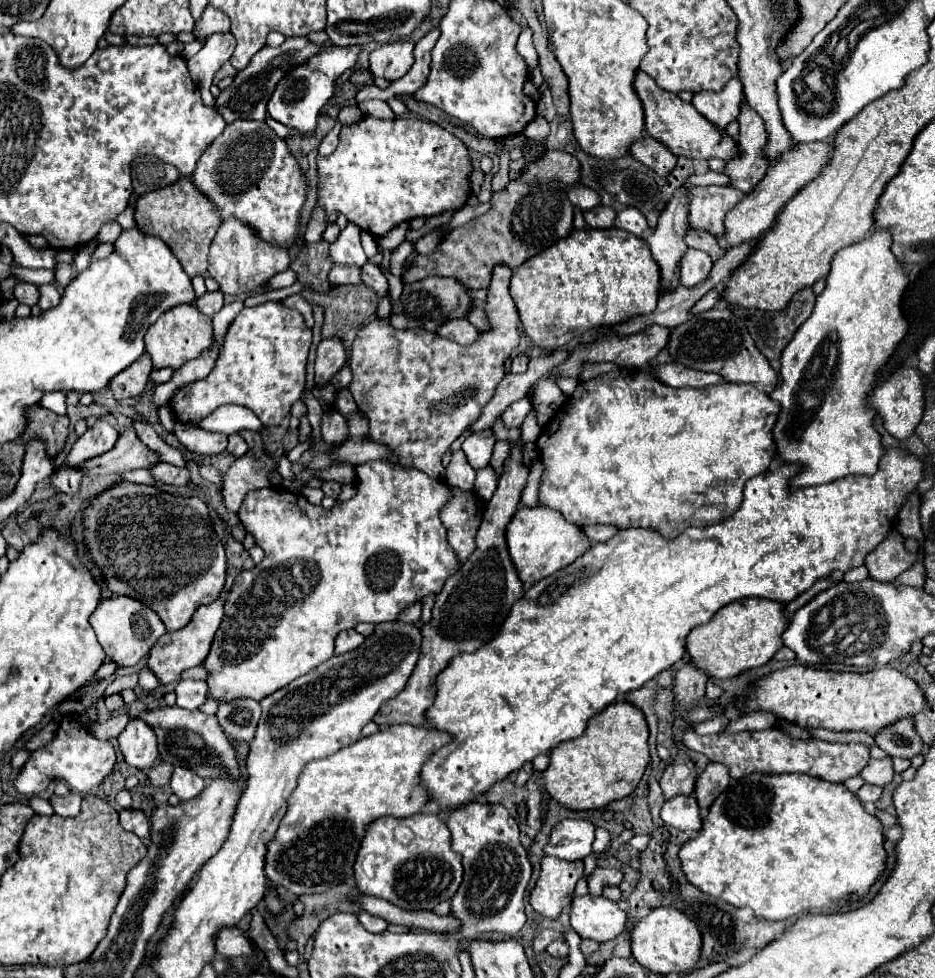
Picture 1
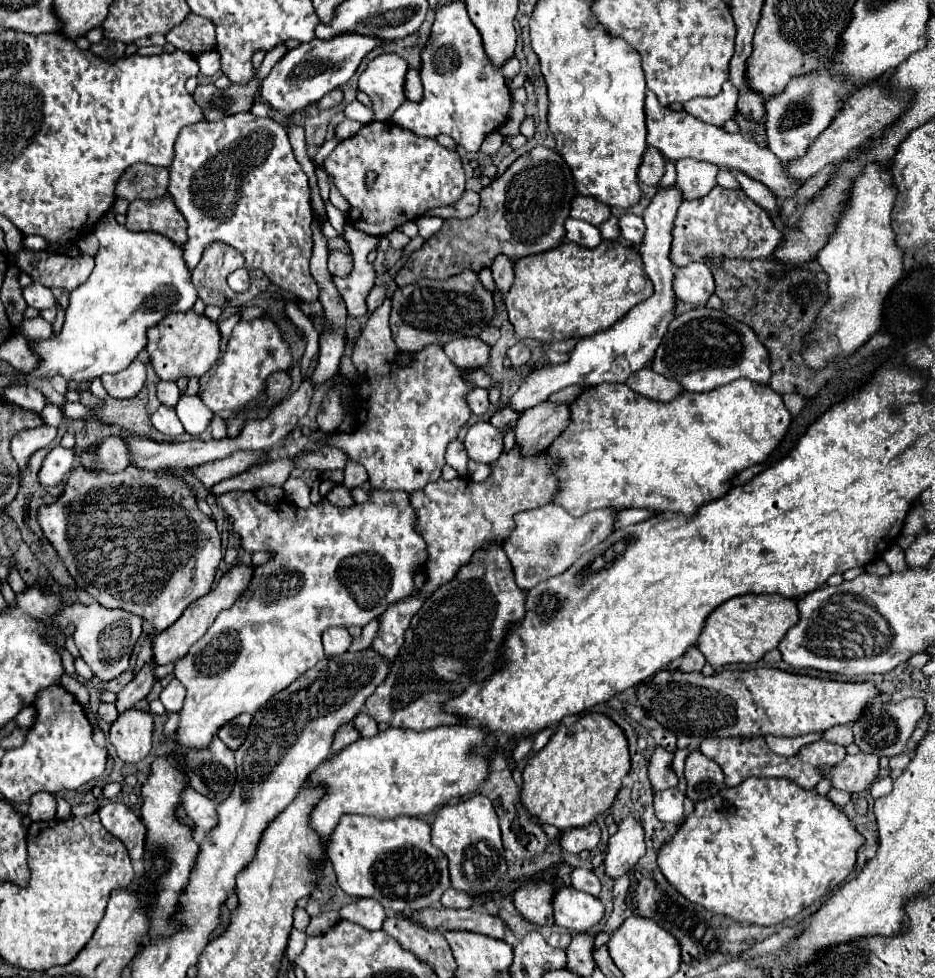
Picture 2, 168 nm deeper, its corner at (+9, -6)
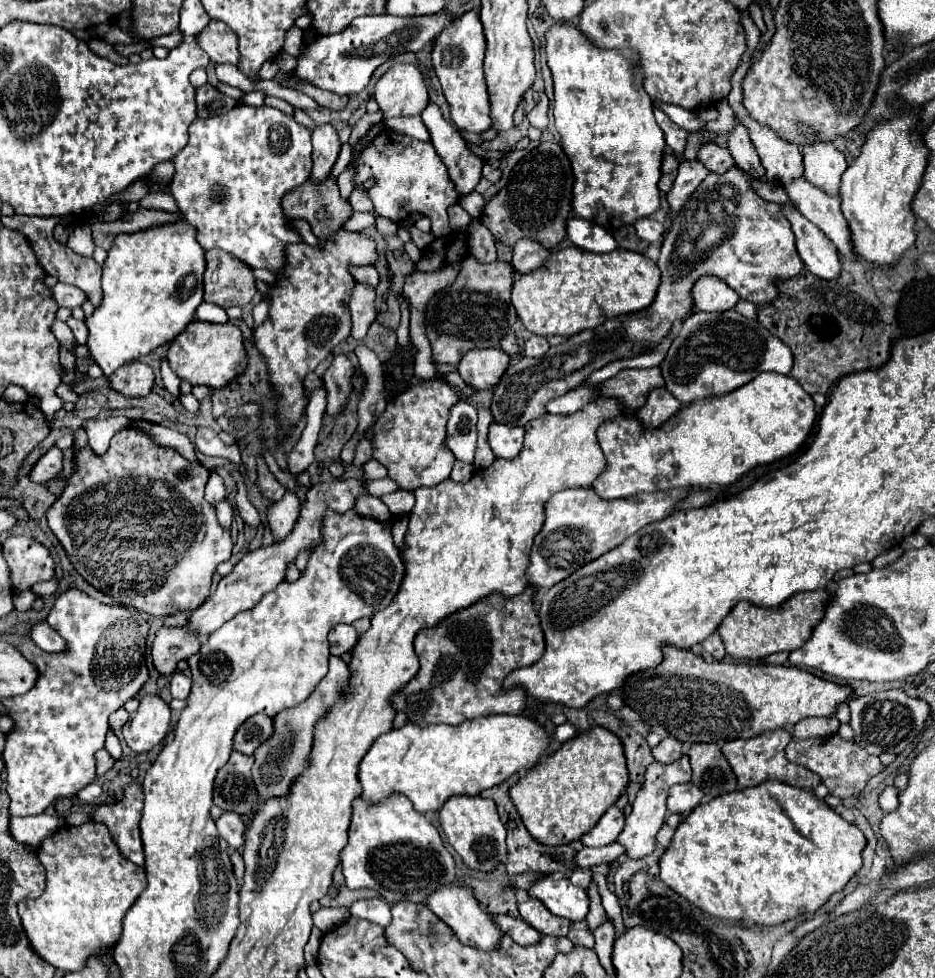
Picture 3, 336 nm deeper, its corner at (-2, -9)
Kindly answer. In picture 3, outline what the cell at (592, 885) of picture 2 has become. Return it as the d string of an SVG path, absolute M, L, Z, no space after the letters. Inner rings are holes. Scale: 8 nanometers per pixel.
M585 867L575 869L575 871L571 873L569 881L571 881L573 885L577 885L577 887L585 889L585 887L589 887L589 883L591 883L591 873L589 873L589 869L585 869Z

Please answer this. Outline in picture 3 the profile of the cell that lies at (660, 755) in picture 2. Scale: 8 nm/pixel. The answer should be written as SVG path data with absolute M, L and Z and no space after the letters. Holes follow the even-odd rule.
M665 737L657 747L653 747L653 757L661 763L673 763L681 759L681 755L683 755L681 741L677 741L675 737Z

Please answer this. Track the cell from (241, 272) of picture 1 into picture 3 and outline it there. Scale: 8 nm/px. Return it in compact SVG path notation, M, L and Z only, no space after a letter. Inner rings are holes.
M209 249L205 253L205 295L203 301L229 309L233 305L245 307L255 295L255 277L251 267L237 261L223 249Z

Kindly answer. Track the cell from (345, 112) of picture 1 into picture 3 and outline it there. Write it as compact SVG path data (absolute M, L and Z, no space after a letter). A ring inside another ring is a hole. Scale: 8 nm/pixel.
M395 63L375 85L373 97L385 119L421 115L429 103L427 85L415 65Z

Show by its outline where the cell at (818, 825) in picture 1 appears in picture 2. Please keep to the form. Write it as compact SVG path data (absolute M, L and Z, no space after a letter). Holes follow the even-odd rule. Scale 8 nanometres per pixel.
M748 778L740 786L722 788L716 796L710 796L710 798L698 802L694 812L680 826L678 834L670 842L666 842L662 846L662 850L658 852L658 866L660 866L662 874L666 876L666 880L678 892L682 892L690 902L700 904L710 912L732 916L736 922L742 922L742 924L748 922L748 924L758 924L758 926L774 926L774 924L784 922L786 918L794 918L802 908L810 906L818 898L822 898L828 892L832 892L834 888L838 888L854 872L856 852L862 844L864 844L864 836L852 826L848 816L826 796L820 796L816 790L804 790L802 786L796 786L796 782L784 780L784 778Z

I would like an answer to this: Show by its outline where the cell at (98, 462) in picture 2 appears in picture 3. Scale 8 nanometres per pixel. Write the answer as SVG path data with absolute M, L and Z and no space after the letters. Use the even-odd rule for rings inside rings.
M135 421L133 427L139 427L143 431L147 431L159 445L167 445L177 449L189 463L197 463L197 455L195 455L195 445L189 441L187 435L179 433L177 427L163 427L163 425L151 425L147 421Z

